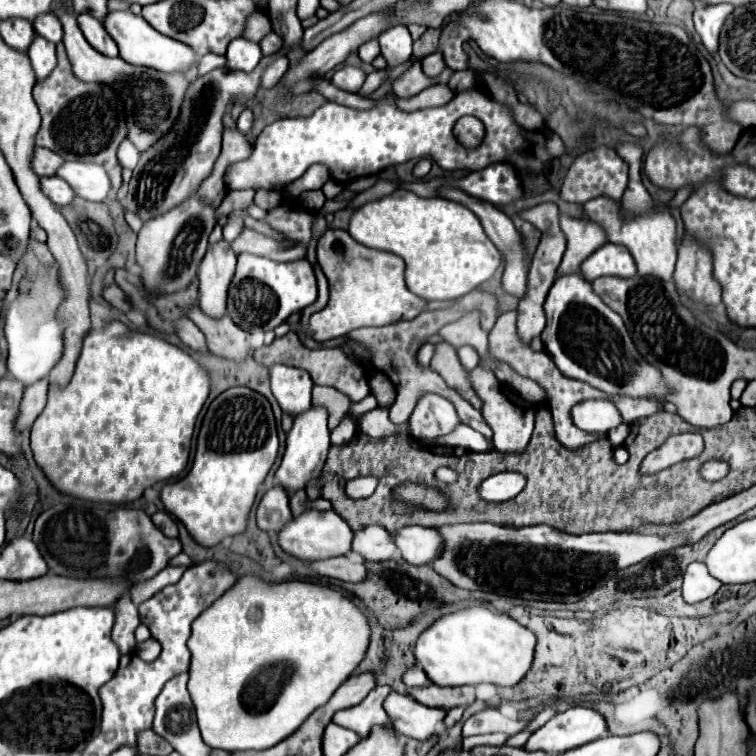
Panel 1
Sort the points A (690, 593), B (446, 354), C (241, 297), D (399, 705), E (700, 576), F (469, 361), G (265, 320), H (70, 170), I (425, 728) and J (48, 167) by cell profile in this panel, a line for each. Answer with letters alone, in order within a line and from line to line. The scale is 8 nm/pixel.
A E
B
C G
D I
F
H
J

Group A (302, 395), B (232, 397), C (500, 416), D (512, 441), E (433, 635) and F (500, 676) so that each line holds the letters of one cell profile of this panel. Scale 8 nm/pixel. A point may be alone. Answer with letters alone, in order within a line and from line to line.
A
B
C D
E F

